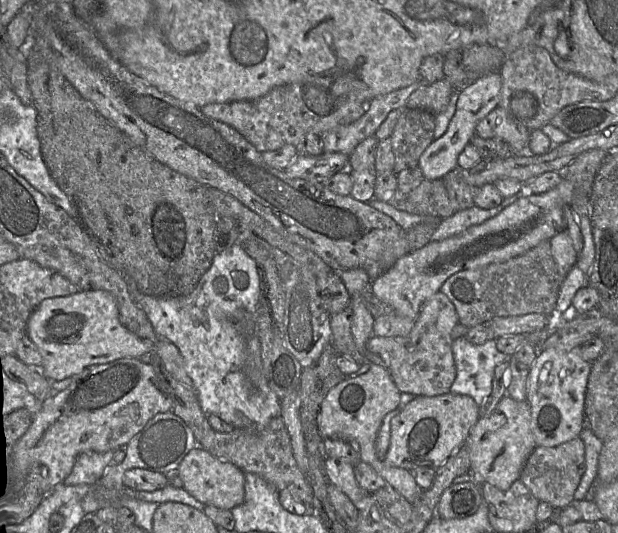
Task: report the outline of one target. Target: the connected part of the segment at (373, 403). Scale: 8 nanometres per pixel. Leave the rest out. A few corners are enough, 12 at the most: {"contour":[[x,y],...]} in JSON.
{"contour":[[389,370],[346,377],[317,422],[324,439],[355,441],[360,461],[413,504],[412,472],[378,458],[383,418],[401,392]]}

